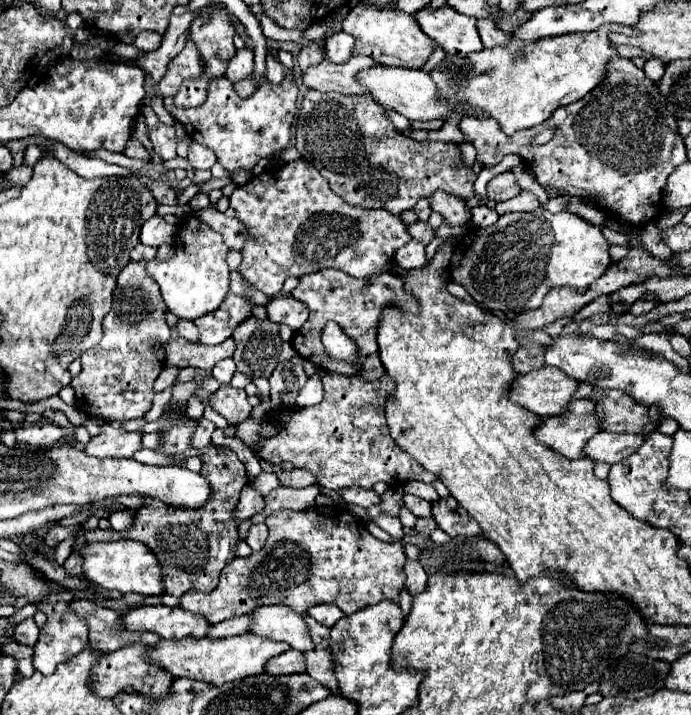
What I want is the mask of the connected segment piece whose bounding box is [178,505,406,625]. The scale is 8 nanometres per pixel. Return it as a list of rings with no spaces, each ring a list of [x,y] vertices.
[[[310,507],[304,511],[278,511],[266,519],[270,537],[266,545],[250,557],[236,557],[220,575],[220,583],[210,593],[188,591],[178,607],[202,615],[208,623],[220,623],[236,615],[246,615],[262,605],[286,605],[304,615],[308,607],[332,603],[346,615],[380,601],[398,603],[404,587],[404,543],[384,543],[370,535],[366,521],[332,507]]]

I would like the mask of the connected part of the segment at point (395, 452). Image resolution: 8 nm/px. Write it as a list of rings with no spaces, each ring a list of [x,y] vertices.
[[[326,373],[324,383],[324,401],[314,407],[304,409],[284,409],[280,419],[280,433],[272,439],[260,439],[260,423],[246,419],[238,425],[236,437],[246,445],[262,441],[262,459],[270,463],[290,461],[296,469],[308,469],[318,477],[322,487],[340,491],[346,487],[372,489],[374,483],[384,481],[386,485],[402,487],[408,481],[432,483],[438,479],[426,471],[418,461],[414,461],[406,451],[402,451],[390,437],[384,405],[394,391],[394,383],[388,375],[378,381],[364,381],[360,377],[348,379],[338,373]]]

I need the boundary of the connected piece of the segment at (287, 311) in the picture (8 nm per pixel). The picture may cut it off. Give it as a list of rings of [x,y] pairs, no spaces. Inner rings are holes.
[[[272,299],[268,305],[268,319],[274,323],[284,323],[298,331],[308,319],[308,307],[298,299]]]

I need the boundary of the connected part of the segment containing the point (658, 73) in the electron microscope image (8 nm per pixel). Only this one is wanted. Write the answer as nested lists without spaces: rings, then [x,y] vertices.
[[[648,59],[646,65],[644,65],[644,73],[646,73],[654,83],[658,83],[658,81],[662,79],[664,72],[665,65],[660,59]]]

